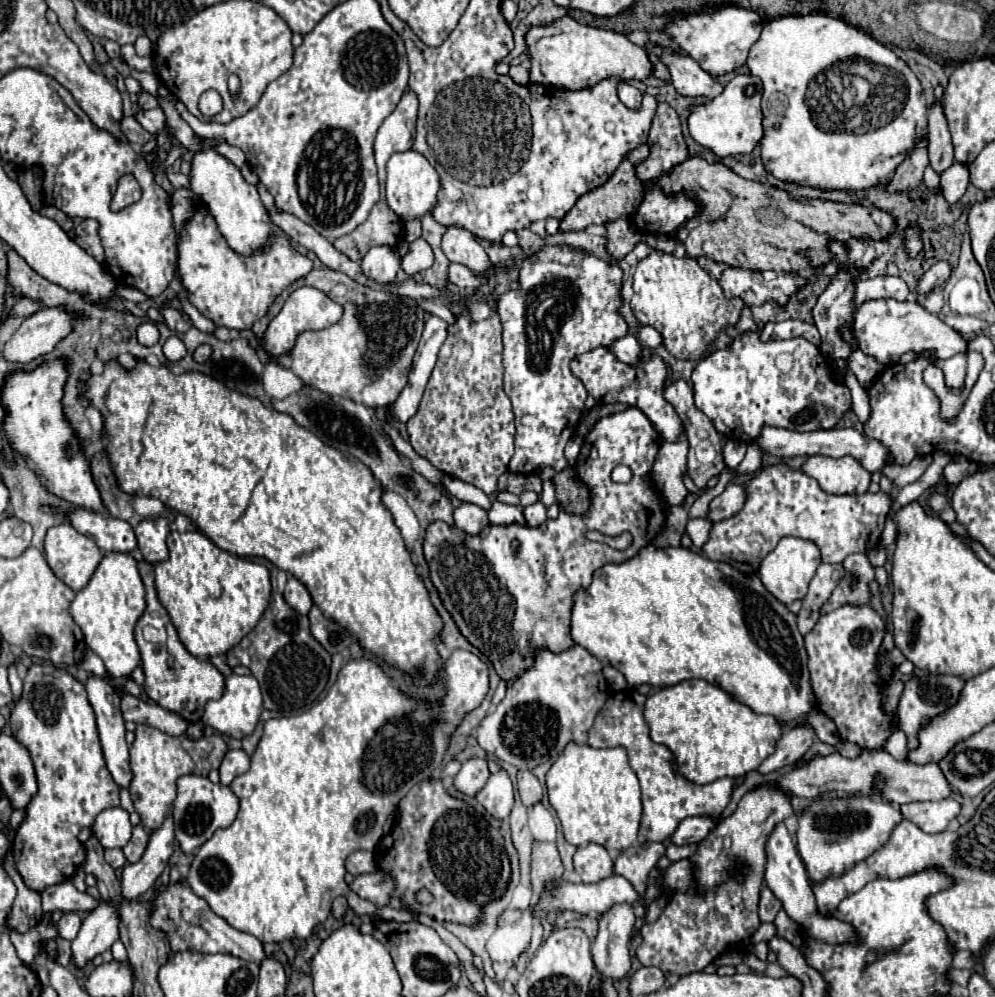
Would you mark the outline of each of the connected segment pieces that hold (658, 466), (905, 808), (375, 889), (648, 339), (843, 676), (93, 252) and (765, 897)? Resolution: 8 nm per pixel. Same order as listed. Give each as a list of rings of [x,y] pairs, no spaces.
[[[681,433],[677,441],[663,441],[657,453],[651,473],[657,487],[667,497],[669,505],[681,505],[689,495],[687,487],[683,485],[687,451],[689,451],[689,441],[687,441],[687,435]]]
[[[953,797],[943,801],[925,801],[925,803],[907,803],[901,805],[901,813],[907,821],[915,823],[925,833],[941,833],[947,829],[949,821],[959,815],[959,803]]]
[[[375,871],[367,875],[357,875],[349,889],[357,893],[361,899],[369,899],[377,907],[385,907],[389,895],[395,889],[395,881],[391,877],[385,877],[381,871]]]
[[[643,325],[641,327],[639,339],[641,339],[641,345],[647,345],[647,347],[655,347],[655,345],[661,345],[663,343],[661,335],[653,327],[649,327],[649,325]]]
[[[841,605],[839,609],[823,615],[815,629],[805,635],[805,647],[809,653],[809,671],[811,685],[815,691],[817,707],[835,721],[839,737],[843,741],[855,743],[861,749],[883,749],[887,739],[895,729],[899,729],[895,717],[887,715],[881,707],[881,675],[877,671],[877,657],[885,637],[885,621],[871,607],[853,607]]]
[[[85,219],[83,223],[79,223],[75,227],[75,243],[85,249],[97,263],[103,263],[105,261],[105,255],[103,255],[103,245],[101,245],[101,239],[99,239],[99,221],[95,219]]]
[[[763,885],[761,901],[759,901],[759,919],[763,923],[769,923],[769,921],[775,919],[779,909],[781,909],[781,901],[771,893],[771,889],[767,885]]]

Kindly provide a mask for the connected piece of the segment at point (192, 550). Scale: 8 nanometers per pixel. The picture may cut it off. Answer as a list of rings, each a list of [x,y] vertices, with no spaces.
[[[171,531],[167,547],[169,559],[155,565],[155,587],[181,643],[195,657],[225,655],[257,625],[269,605],[267,567],[219,549],[201,531]]]

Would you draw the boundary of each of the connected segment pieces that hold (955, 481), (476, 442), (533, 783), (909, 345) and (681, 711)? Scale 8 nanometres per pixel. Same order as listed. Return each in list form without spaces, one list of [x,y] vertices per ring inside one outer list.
[[[957,461],[957,463],[949,463],[945,467],[943,477],[949,485],[959,485],[963,481],[963,477],[971,477],[977,471],[979,471],[979,467],[973,461]]]
[[[449,227],[441,247],[449,261],[469,267],[483,279],[483,285],[471,297],[445,291],[451,303],[465,301],[467,315],[455,315],[455,323],[447,329],[447,339],[425,387],[419,411],[407,421],[409,443],[439,471],[493,495],[499,475],[507,471],[507,463],[513,457],[515,441],[515,417],[503,393],[503,343],[495,297],[495,265],[465,229]]]
[[[521,769],[519,775],[517,775],[517,789],[519,789],[519,795],[521,795],[521,801],[525,807],[533,807],[535,803],[541,803],[543,799],[543,789],[541,789],[541,783],[537,781],[537,777],[527,771],[527,769]]]
[[[873,299],[859,305],[854,314],[854,334],[858,340],[859,349],[865,355],[875,357],[883,365],[895,365],[897,357],[907,351],[923,351],[933,349],[937,357],[953,357],[957,353],[967,351],[967,341],[951,329],[939,315],[927,313],[921,305],[913,301],[899,303],[895,299]]]
[[[691,679],[677,683],[673,687],[665,687],[645,701],[643,709],[645,723],[649,725],[649,737],[651,741],[665,745],[677,761],[679,773],[697,785],[711,783],[721,777],[741,777],[753,769],[759,767],[759,761],[769,757],[775,751],[775,741],[781,737],[783,727],[771,717],[771,715],[757,715],[753,713],[747,705],[735,701],[729,693],[725,693],[717,685],[709,685],[707,681],[701,679]]]

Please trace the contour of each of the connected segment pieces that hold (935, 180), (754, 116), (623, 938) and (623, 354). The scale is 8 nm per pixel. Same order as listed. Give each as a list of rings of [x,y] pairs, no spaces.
[[[927,166],[924,172],[923,180],[928,187],[928,189],[932,193],[936,193],[939,190],[939,184],[940,184],[940,176],[937,175],[932,169],[931,166]]]
[[[739,73],[725,85],[725,91],[719,97],[693,109],[693,113],[689,115],[691,137],[699,145],[711,149],[717,157],[751,153],[763,139],[761,95],[763,95],[761,79],[751,73]]]
[[[617,903],[599,917],[599,933],[591,947],[595,971],[607,979],[623,981],[631,973],[629,939],[635,913],[629,903]]]
[[[633,335],[623,337],[623,341],[617,341],[613,345],[613,353],[617,355],[617,359],[621,359],[631,367],[639,367],[641,363],[641,345]]]

